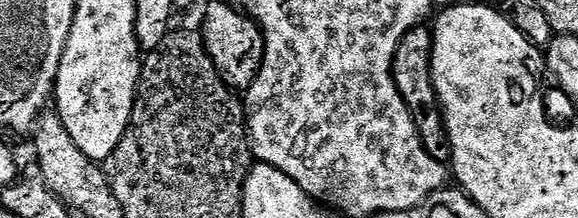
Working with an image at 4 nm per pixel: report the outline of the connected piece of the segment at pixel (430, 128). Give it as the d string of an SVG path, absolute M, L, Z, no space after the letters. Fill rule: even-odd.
M419 24L410 29L399 43L395 52L392 73L395 74L395 84L403 96L403 100L411 111L417 115L416 124L419 126L420 137L423 138L424 148L436 161L449 163L452 159L452 148L449 145L448 133L444 129L443 113L436 97L432 76L432 32Z

